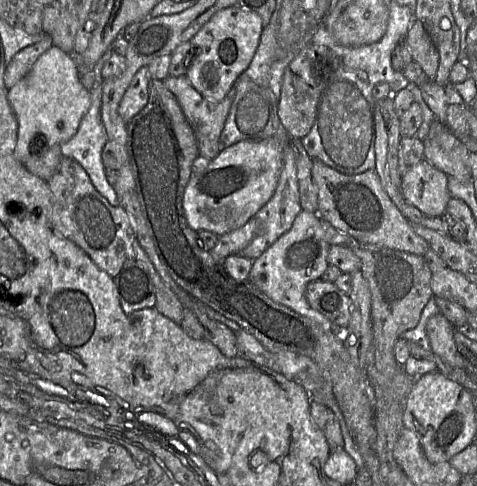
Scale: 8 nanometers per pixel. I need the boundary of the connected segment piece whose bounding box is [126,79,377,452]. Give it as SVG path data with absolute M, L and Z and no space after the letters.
M151 79L149 99L146 106L128 123L126 148L136 185L136 194L142 214L146 220L153 245L165 269L176 283L195 299L210 307L225 318L237 323L253 335L268 351L278 353L290 351L315 361L331 382L333 393L342 413L345 425L361 452L375 452L377 439L375 427L374 392L367 375L354 364L344 344L342 332L324 329L310 318L291 308L279 304L249 282L233 279L225 270L224 258L214 256L201 246L198 232L192 229L185 217L183 197L192 176L192 165L199 156L195 132L186 119L175 95L168 90L163 80Z

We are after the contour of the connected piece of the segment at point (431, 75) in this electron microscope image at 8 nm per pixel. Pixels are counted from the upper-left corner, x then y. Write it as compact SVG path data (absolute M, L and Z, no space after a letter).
M416 19L406 37L413 61L418 63L430 80L435 80L439 53L420 20Z

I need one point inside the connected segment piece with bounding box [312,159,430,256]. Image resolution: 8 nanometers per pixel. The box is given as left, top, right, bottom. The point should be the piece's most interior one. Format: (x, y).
(358, 205)

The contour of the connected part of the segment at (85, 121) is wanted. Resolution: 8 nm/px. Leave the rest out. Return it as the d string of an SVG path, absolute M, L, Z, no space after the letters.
M96 81L90 90L91 105L83 116L77 132L71 139L62 143L60 149L63 157L74 159L82 166L95 189L106 198L112 206L119 206L120 200L114 187L109 184L106 178L106 168L102 161L102 150L108 141L108 137L101 119L102 89L100 83L101 82Z

